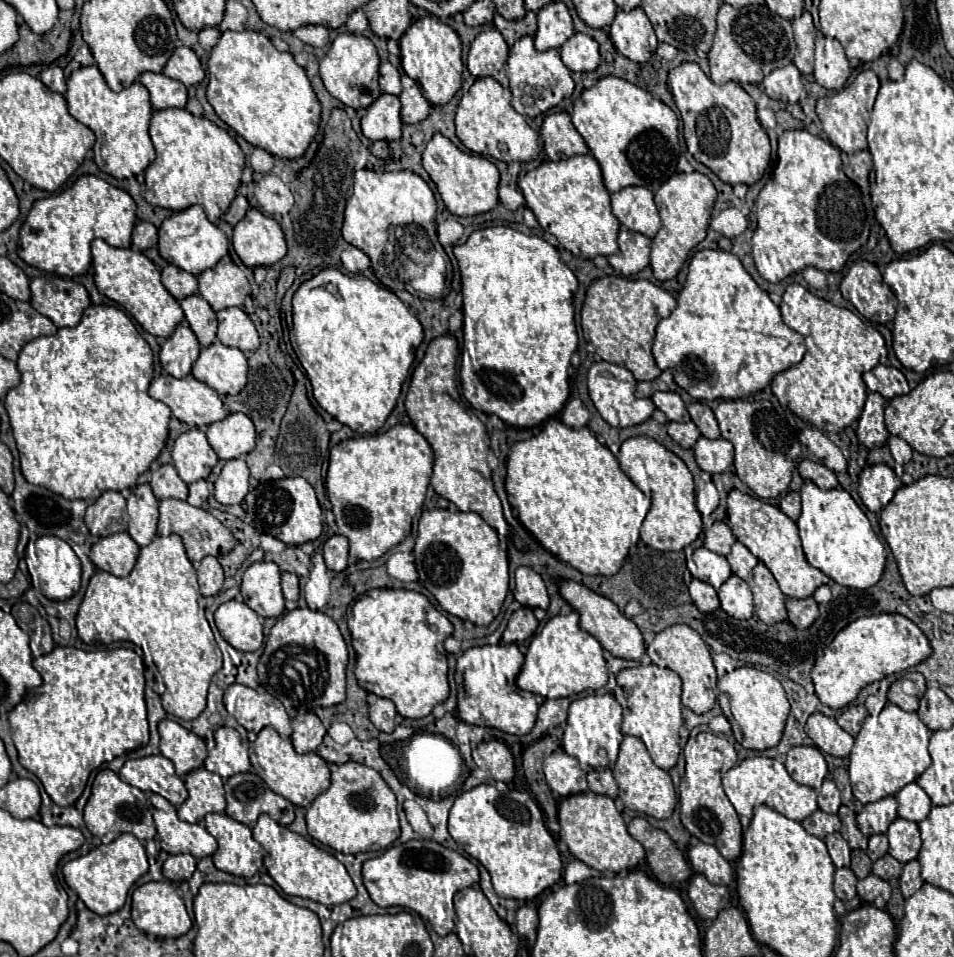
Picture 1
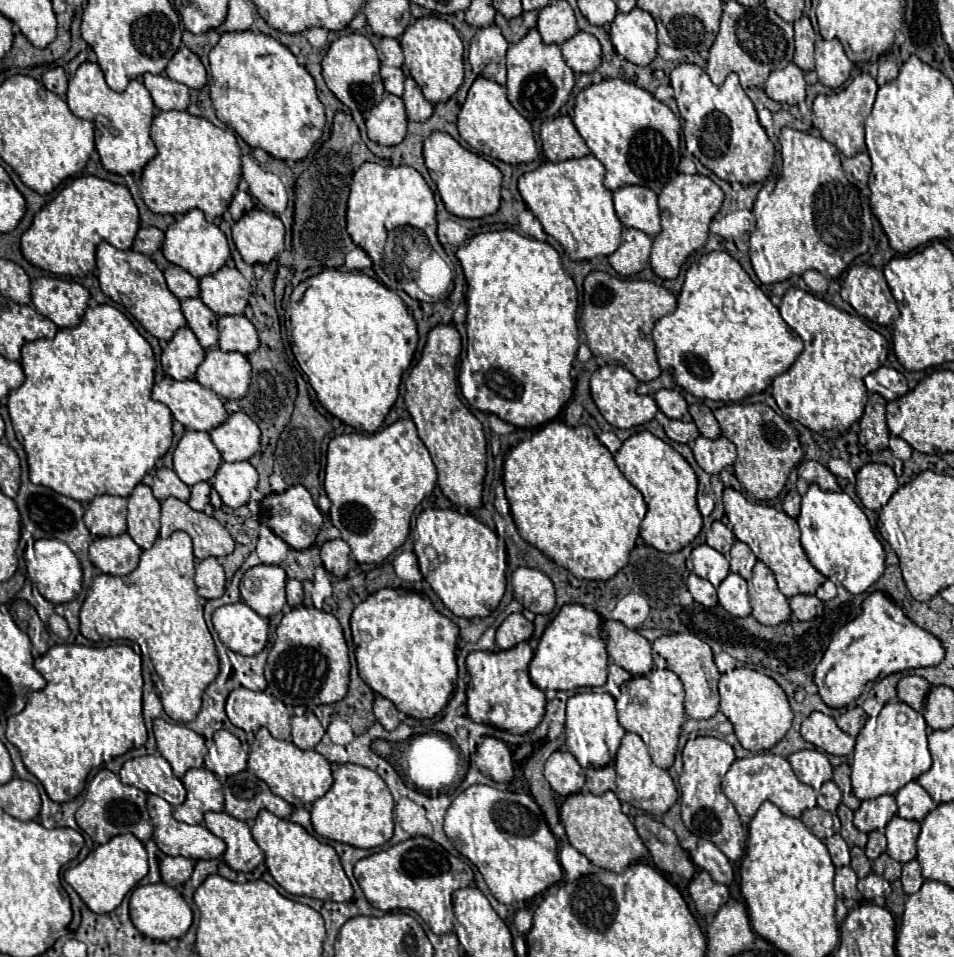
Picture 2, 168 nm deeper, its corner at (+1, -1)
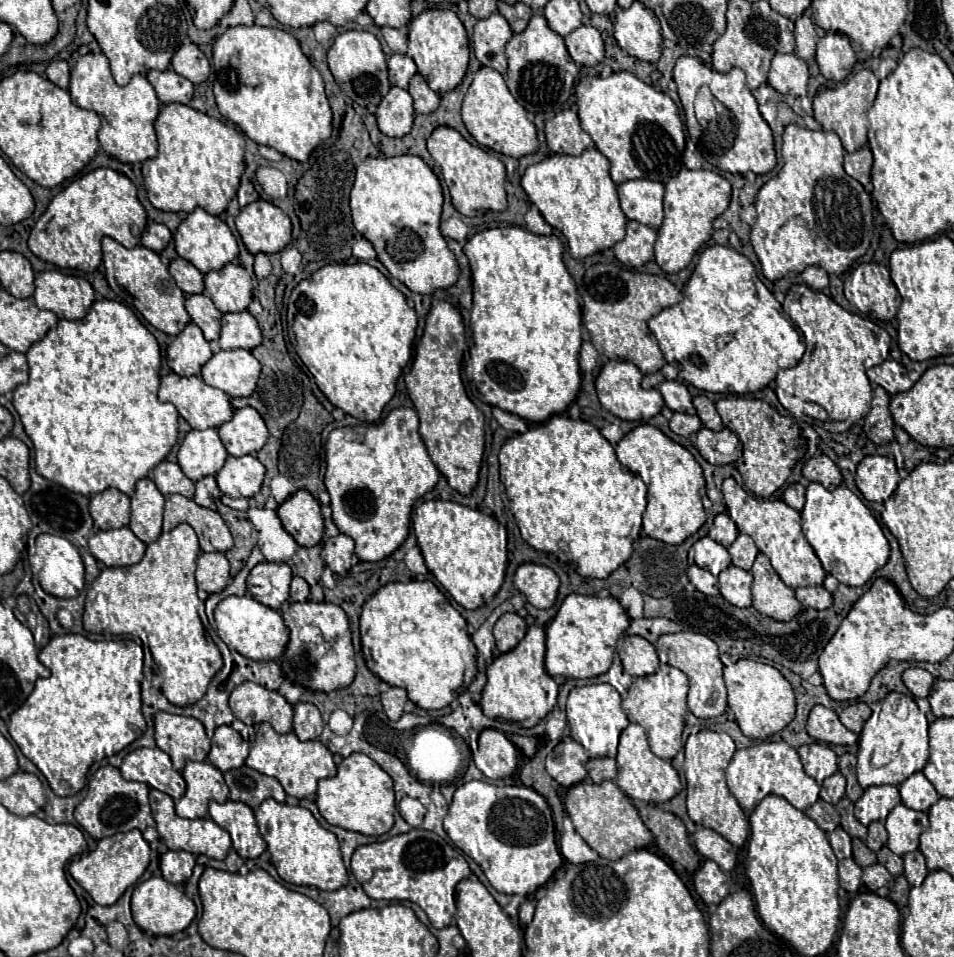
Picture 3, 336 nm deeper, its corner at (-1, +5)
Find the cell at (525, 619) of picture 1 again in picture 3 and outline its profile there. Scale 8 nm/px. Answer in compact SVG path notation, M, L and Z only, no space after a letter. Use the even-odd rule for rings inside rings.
M505 613L505 615L501 615L499 621L493 627L497 649L501 653L511 651L525 637L525 631L527 631L527 623L517 613Z

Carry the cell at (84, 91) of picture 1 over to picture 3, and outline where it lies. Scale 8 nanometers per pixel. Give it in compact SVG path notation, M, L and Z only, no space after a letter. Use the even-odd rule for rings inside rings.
M87 53L77 59L71 71L69 93L75 105L93 109L103 119L99 143L105 153L123 163L143 163L157 155L157 137L153 125L159 113L159 99L145 75L133 75L129 85L119 87L111 75L109 59L103 53Z

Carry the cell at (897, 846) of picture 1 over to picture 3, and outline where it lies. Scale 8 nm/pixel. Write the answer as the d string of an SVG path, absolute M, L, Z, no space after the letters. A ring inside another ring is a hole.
M899 803L889 813L885 827L889 833L887 847L895 855L903 857L919 847L919 835L929 827L929 819L927 819L927 813L913 811L913 809L905 807L903 803Z

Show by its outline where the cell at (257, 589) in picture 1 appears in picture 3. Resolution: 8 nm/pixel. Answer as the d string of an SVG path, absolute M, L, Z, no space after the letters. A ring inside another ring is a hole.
M259 563L251 569L249 573L249 591L257 593L253 595L253 599L257 599L259 603L271 607L271 609L279 609L281 603L285 603L289 599L289 585L291 585L291 567L287 563ZM261 577L259 583L255 583L255 579ZM271 587L271 591L265 595L265 589Z

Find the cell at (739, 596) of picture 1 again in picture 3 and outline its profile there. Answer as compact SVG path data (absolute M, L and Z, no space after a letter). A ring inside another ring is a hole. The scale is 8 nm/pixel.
M729 565L719 573L719 591L735 607L751 607L751 581L753 575L745 569Z

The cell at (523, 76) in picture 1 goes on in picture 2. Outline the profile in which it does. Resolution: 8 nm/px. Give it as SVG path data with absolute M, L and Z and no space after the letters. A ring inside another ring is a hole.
M533 29L519 43L509 45L506 53L507 97L511 105L529 121L551 119L569 99L575 85L575 75L571 67L563 61L561 49L557 45L545 45L541 35Z

